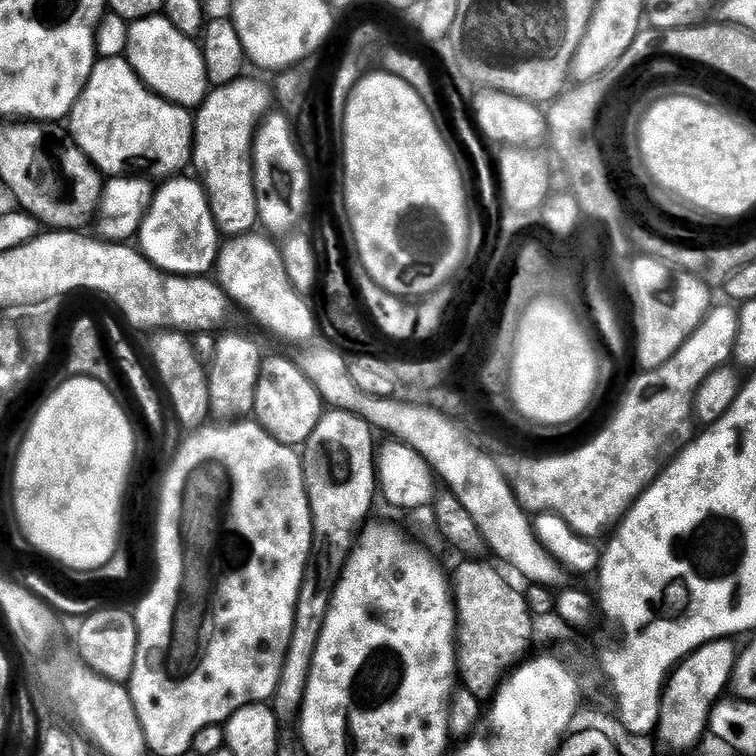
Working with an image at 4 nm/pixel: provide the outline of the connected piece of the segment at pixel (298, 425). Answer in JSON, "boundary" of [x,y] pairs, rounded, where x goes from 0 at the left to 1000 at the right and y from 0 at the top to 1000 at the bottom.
{"boundary":[[[357,468],[351,470],[345,479],[335,537],[337,540],[337,560],[348,563],[368,585],[388,590],[401,590],[406,585],[410,574],[415,574],[415,563],[421,563],[423,552],[431,544],[429,528],[421,521],[421,516],[413,501],[407,499],[406,491],[401,485],[397,488],[389,478],[380,476],[376,471],[357,471]]]}

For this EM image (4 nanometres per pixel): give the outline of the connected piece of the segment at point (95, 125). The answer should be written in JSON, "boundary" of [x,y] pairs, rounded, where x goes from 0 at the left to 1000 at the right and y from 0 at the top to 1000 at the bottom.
{"boundary":[[[164,74],[128,78],[87,164],[101,192],[143,235],[171,230],[228,235],[254,217],[255,149],[200,122]]]}

